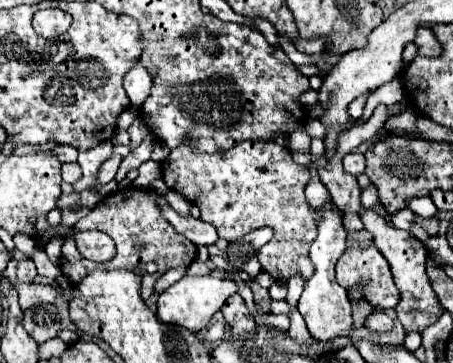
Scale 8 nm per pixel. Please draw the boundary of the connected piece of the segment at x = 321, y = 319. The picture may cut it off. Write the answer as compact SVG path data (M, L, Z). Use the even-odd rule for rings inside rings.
M327 200L321 208L317 208L317 240L311 244L309 248L309 258L313 262L313 276L305 282L305 290L299 298L299 312L307 322L307 328L311 332L311 336L315 340L331 340L335 336L343 336L353 328L353 320L351 320L351 304L347 298L347 290L341 288L335 280L335 262L339 260L339 256L345 252L345 238L347 232L341 224L341 216L343 212L331 202Z

